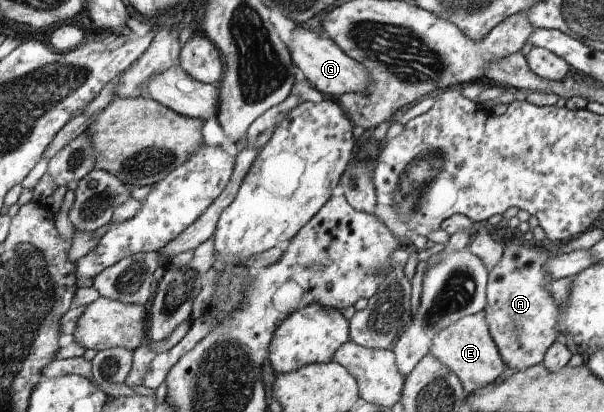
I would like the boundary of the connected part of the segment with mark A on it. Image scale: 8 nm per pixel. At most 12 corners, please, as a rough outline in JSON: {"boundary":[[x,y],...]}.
{"boundary":[[511,242],[485,312],[509,369],[541,364],[562,309],[550,252]]}

